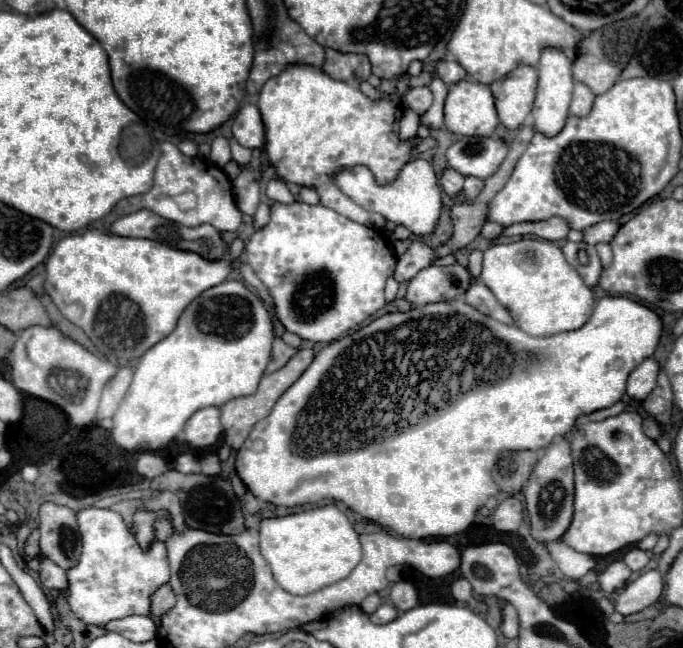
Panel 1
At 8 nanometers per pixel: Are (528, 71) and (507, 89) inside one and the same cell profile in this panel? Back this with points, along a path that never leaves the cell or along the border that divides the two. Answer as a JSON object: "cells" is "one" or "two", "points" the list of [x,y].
{"cells":"one","points":[[520,83]]}

